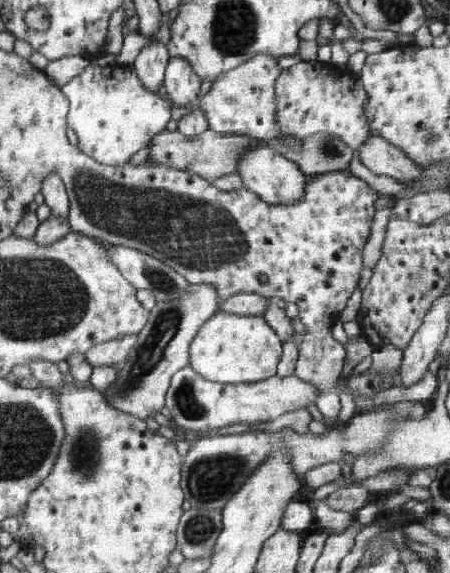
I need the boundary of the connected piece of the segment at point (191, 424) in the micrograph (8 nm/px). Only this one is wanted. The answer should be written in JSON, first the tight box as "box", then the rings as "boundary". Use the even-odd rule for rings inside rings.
{"box":[165,365,319,432],"boundary":[[[186,365],[173,376],[165,406],[170,410],[171,420],[184,429],[210,432],[240,422],[254,424],[276,420],[286,412],[294,412],[316,403],[318,397],[319,388],[296,374],[289,377],[276,375],[265,381],[231,385],[204,378],[192,366]]]}

